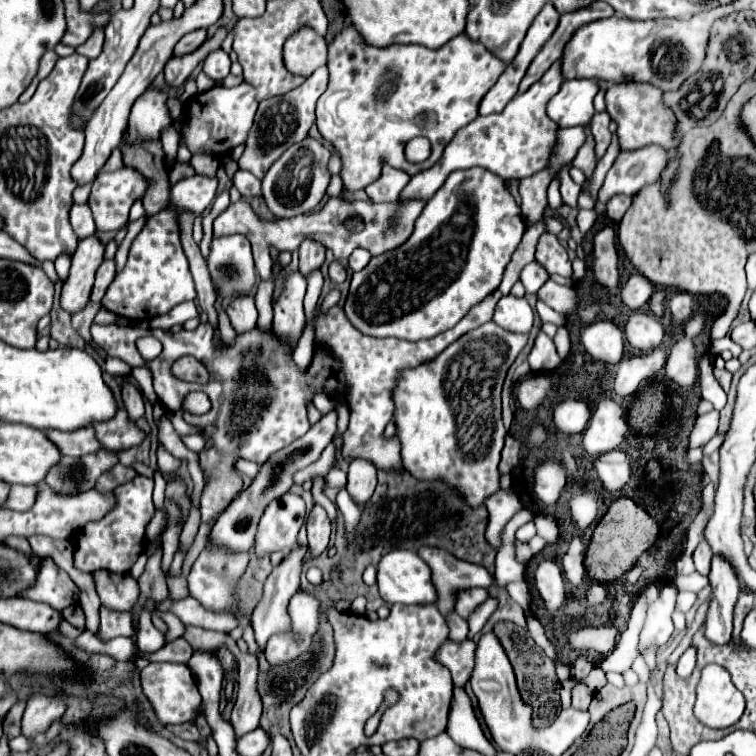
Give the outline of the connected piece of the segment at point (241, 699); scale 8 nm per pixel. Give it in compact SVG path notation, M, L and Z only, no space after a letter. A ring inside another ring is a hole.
M238 655L240 675L238 675L238 699L230 715L230 723L236 735L254 731L262 715L262 701L258 695L258 655Z

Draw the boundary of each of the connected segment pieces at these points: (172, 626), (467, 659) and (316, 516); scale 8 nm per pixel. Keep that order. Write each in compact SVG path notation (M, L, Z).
M162 613L160 615L162 619L164 619L164 623L168 625L168 631L166 631L166 643L170 643L170 641L174 641L174 639L180 639L182 635L184 635L184 623L176 617L176 615L172 615L172 613Z
M446 639L438 647L434 659L440 665L450 669L454 685L466 685L466 681L474 669L474 649L476 649L476 643L472 639L464 639L460 643Z
M318 503L308 513L306 529L308 529L308 545L312 549L312 557L318 557L328 547L330 541L330 519Z

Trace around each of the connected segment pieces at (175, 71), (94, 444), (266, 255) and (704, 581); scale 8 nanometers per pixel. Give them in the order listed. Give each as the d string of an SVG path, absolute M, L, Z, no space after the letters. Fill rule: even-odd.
M218 27L218 31L214 33L214 37L206 39L194 53L190 55L182 55L182 57L172 57L166 67L164 67L164 73L166 73L166 83L170 87L178 87L182 85L190 75L192 71L198 67L200 61L204 61L208 57L208 53L216 51L222 47L222 41L226 37L226 27Z
M78 429L78 433L60 433L60 431L46 431L50 441L58 445L58 449L68 457L84 457L94 455L106 449L98 439L94 429Z
M332 197L318 213L298 215L294 219L268 221L256 215L246 199L240 199L236 203L230 203L230 207L214 219L214 235L232 235L232 233L246 235L248 241L252 243L252 255L254 255L257 273L260 279L266 281L272 277L270 247L276 247L278 251L296 251L302 241L312 239L316 243L322 243L326 249L330 249L334 253L334 259L346 265L346 259L356 247L364 247L372 255L378 255L402 245L402 241L410 237L414 229L414 221L422 213L422 209L424 209L422 201L410 201L410 203L394 201L386 205L374 205L368 201L348 203L342 197Z
M692 573L692 575L680 575L674 579L674 585L678 591L694 591L698 593L702 587L708 585L708 577L702 577L700 573Z

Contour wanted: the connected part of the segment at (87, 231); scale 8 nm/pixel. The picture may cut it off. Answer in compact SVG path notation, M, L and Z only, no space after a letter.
M74 205L72 211L70 211L70 225L72 225L72 231L76 233L76 237L82 241L90 235L94 235L96 227L94 227L94 219L92 219L92 213L88 209L88 205Z

